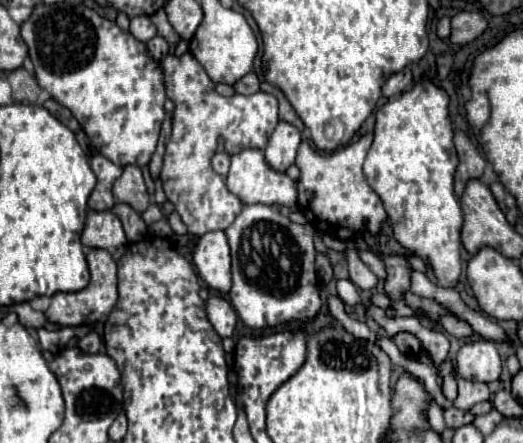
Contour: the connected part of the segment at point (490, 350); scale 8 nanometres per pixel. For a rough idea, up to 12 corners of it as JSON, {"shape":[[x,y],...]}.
{"shape":[[492,341],[464,343],[456,353],[462,379],[490,383],[502,361]]}

